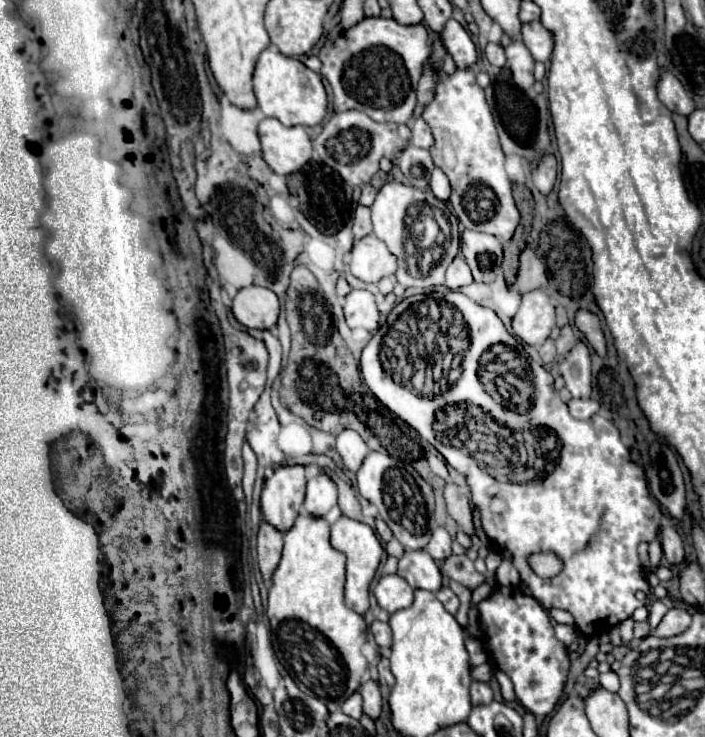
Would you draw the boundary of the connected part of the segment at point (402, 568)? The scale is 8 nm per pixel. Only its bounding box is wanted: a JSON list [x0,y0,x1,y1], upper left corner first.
[398,549,442,591]

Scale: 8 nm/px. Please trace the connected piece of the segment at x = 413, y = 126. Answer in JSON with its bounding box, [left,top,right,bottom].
[408,119,434,149]

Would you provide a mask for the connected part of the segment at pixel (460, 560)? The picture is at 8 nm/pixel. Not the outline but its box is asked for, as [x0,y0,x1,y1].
[442,555,492,589]

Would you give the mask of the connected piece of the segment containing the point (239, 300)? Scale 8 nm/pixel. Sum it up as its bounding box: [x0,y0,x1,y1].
[232,285,280,329]

